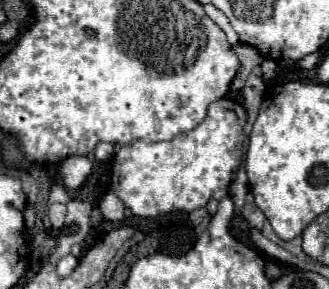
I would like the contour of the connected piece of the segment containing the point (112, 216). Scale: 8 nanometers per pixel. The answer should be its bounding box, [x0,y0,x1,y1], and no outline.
[100,194,124,222]

